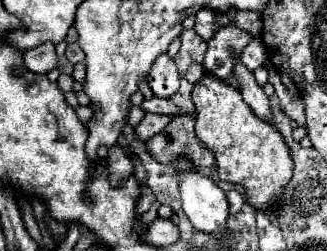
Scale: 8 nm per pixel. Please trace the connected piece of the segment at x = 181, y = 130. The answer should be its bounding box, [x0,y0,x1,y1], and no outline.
[145,113,215,167]

